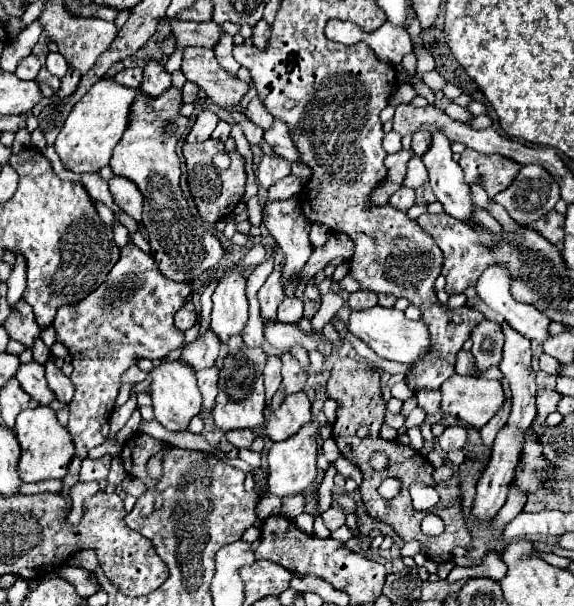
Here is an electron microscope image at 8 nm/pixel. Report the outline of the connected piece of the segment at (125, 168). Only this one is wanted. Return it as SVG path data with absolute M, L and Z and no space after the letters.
M175 86L167 88L159 96L149 96L139 90L129 110L129 126L115 146L109 166L117 176L133 180L145 198L143 224L147 228L151 250L161 272L171 280L191 282L203 272L215 268L225 250L217 234L197 222L189 212L189 206L179 188L181 170L175 146L189 126L189 118L179 114L181 106L181 90Z

